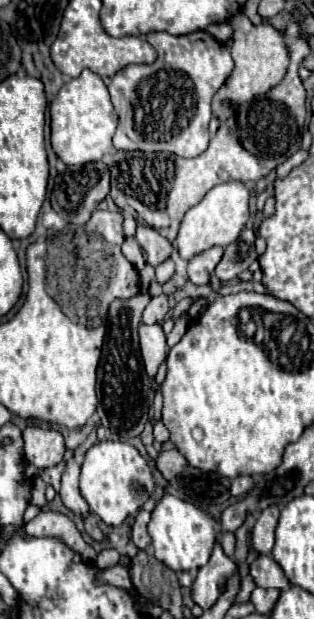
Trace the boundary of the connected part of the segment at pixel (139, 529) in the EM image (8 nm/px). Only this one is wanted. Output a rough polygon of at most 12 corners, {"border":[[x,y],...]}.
{"border":[[139,511],[131,539],[145,549],[151,539],[147,535],[149,511]]}

